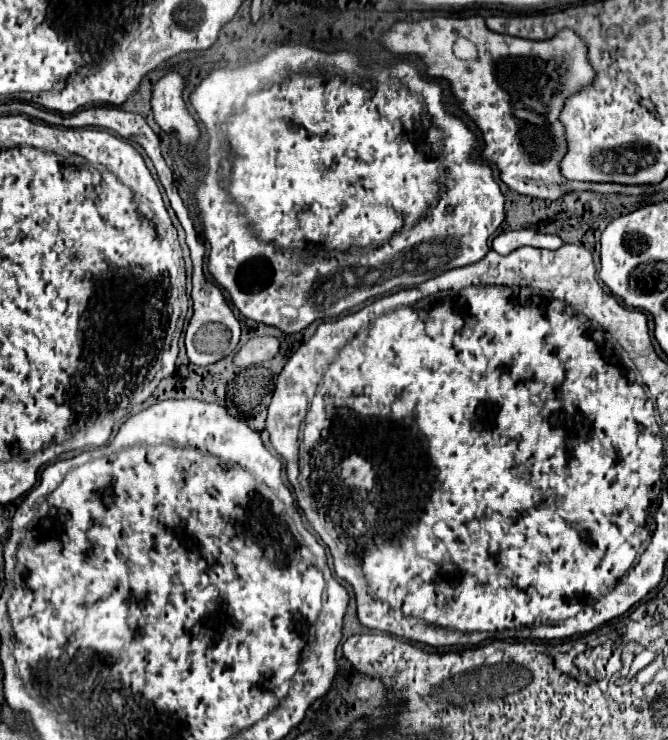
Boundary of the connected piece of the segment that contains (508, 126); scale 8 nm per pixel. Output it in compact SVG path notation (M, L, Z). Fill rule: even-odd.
M470 16L470 18L428 18L418 22L399 21L380 38L380 44L390 50L394 56L402 54L414 54L425 66L428 78L448 80L450 92L454 100L458 102L458 108L474 120L474 124L480 128L484 138L482 148L482 160L496 164L498 172L502 174L502 182L524 196L532 198L550 198L556 200L564 196L564 192L620 192L620 194L634 194L634 186L626 184L610 184L610 182L568 182L564 176L560 176L558 164L566 152L566 140L564 140L564 128L558 122L560 108L564 106L564 100L572 96L572 92L580 90L582 86L590 84L594 78L594 70L586 60L584 42L572 32L562 30L550 40L534 42L524 40L516 36L498 34L486 28L486 22L482 16ZM456 38L468 38L478 54L474 60L460 60L452 52L452 44Z

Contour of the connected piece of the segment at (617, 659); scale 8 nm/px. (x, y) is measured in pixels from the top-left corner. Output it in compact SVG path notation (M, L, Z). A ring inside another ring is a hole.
M622 648L616 650L612 654L612 656L609 658L607 665L606 665L608 678L612 677L613 674L615 674L621 669L622 667L621 653L622 653Z

